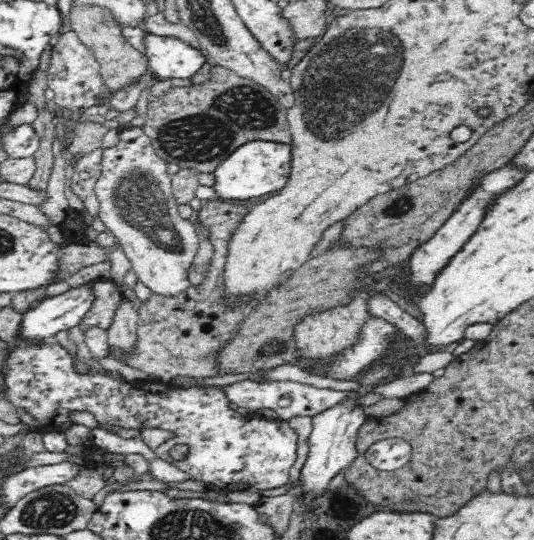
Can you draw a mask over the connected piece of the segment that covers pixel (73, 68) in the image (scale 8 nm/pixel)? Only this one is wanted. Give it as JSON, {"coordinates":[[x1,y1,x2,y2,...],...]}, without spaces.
{"coordinates":[[72,30,60,35,58,44,52,51,50,62,47,84,49,89,56,94,53,101,59,106,59,111,87,108,88,105,96,103,97,99,107,90,100,76,100,62,96,60,92,51,79,41,78,35]]}

